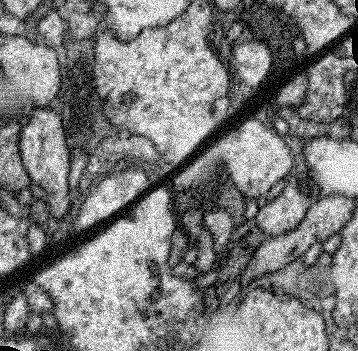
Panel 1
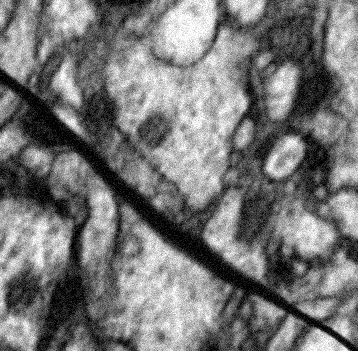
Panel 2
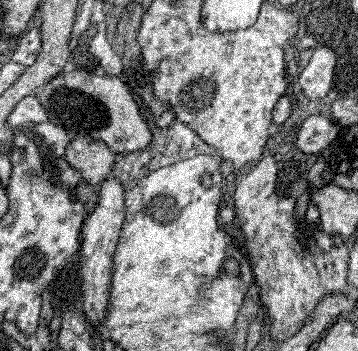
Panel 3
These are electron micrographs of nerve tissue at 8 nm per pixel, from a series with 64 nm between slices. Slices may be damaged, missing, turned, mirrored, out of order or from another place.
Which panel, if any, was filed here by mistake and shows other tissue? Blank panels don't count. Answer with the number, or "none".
none

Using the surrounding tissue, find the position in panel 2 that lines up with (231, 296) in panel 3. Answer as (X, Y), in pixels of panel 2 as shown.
(217, 296)

